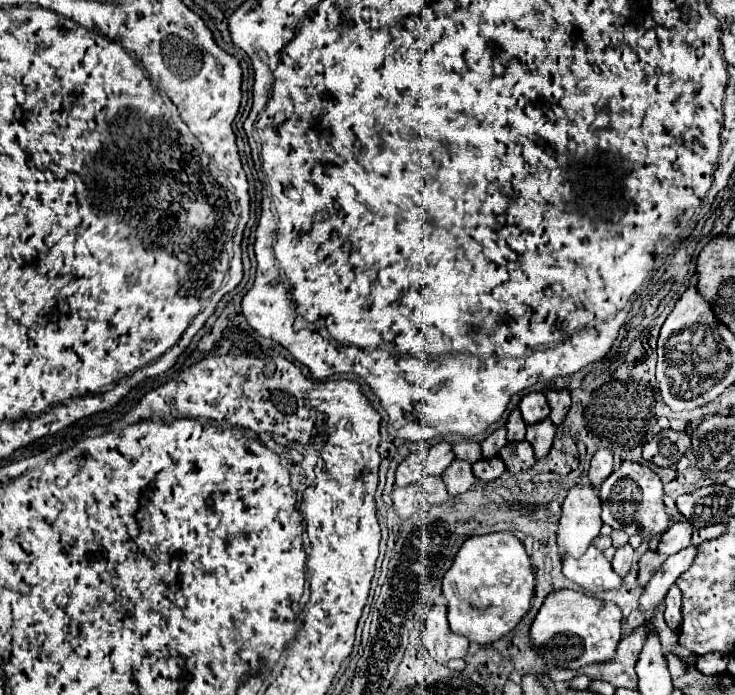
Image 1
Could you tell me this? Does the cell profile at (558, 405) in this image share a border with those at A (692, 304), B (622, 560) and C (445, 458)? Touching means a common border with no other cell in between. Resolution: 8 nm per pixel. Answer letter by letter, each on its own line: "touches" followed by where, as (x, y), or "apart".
A: apart
B: apart
C: apart

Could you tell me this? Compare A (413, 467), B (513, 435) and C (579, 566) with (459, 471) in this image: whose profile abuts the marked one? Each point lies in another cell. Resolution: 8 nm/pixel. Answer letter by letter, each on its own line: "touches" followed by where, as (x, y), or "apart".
A: apart
B: apart
C: apart

